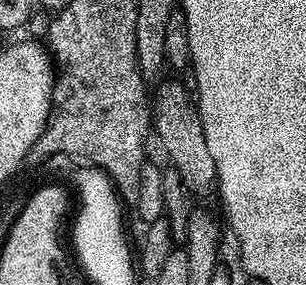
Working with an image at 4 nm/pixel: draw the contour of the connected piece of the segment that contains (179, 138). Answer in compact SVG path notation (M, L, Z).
M175 85L165 86L153 101L151 125L154 136L158 137L162 149L173 166L179 173L180 180L194 198L205 197L213 193L217 181L217 166L212 160L211 151L207 146L206 134L203 132L201 115L198 113L194 102L186 93Z

